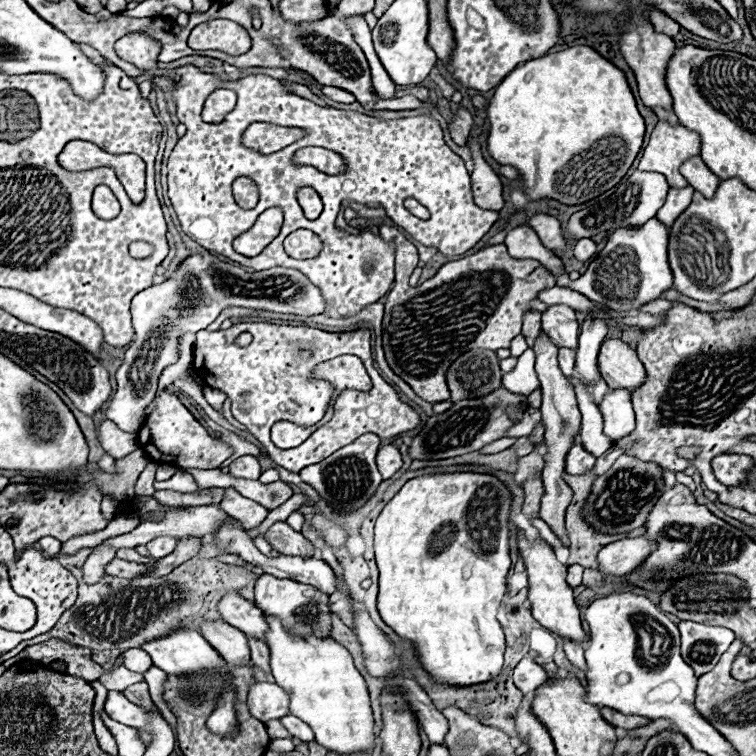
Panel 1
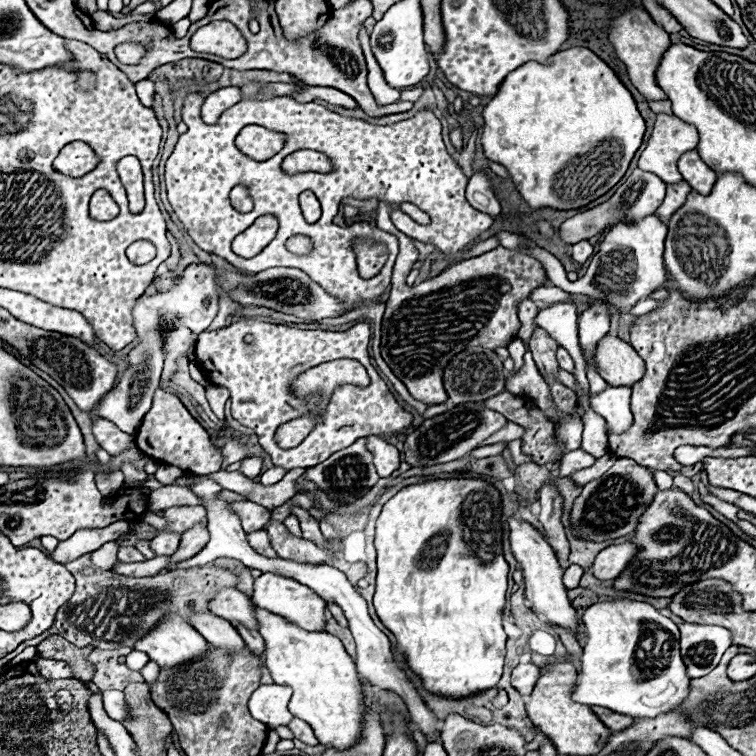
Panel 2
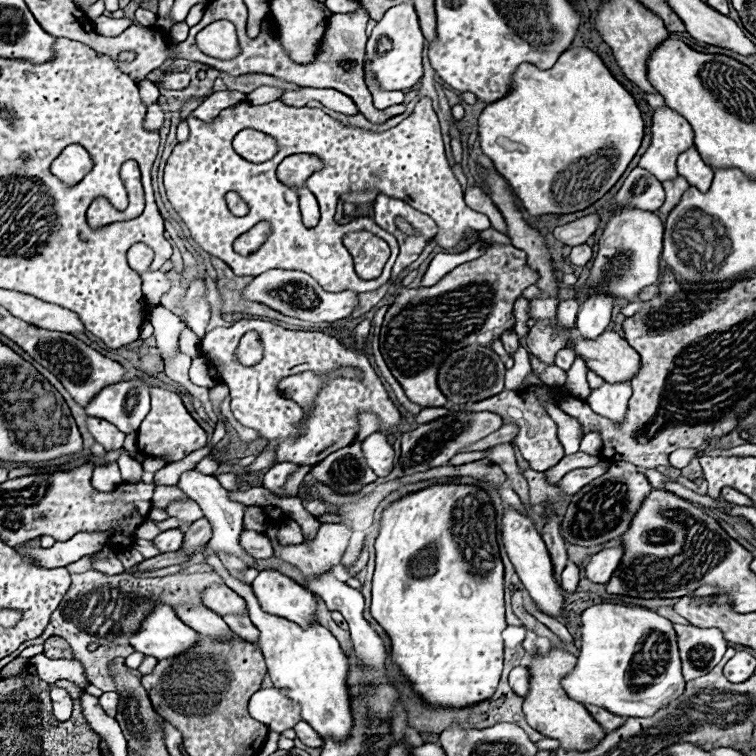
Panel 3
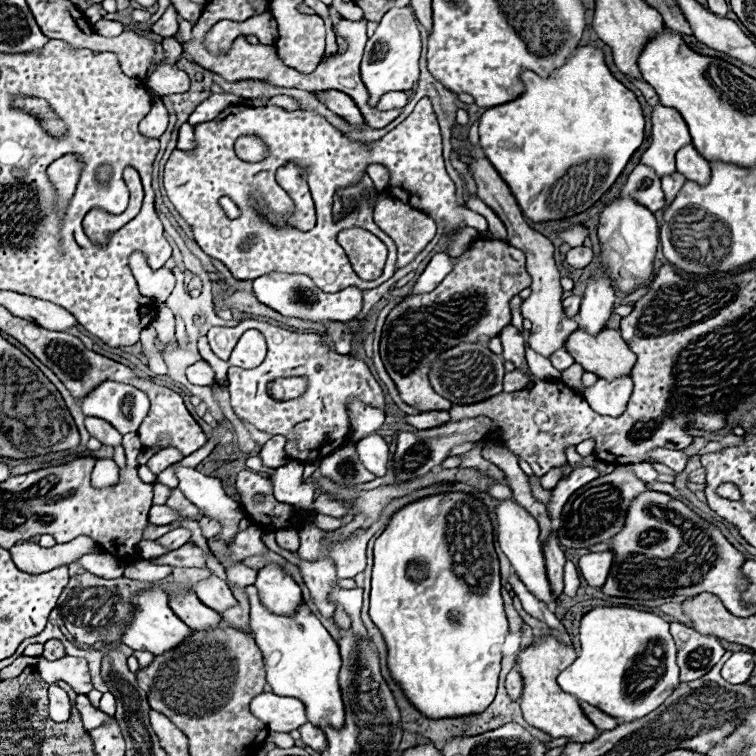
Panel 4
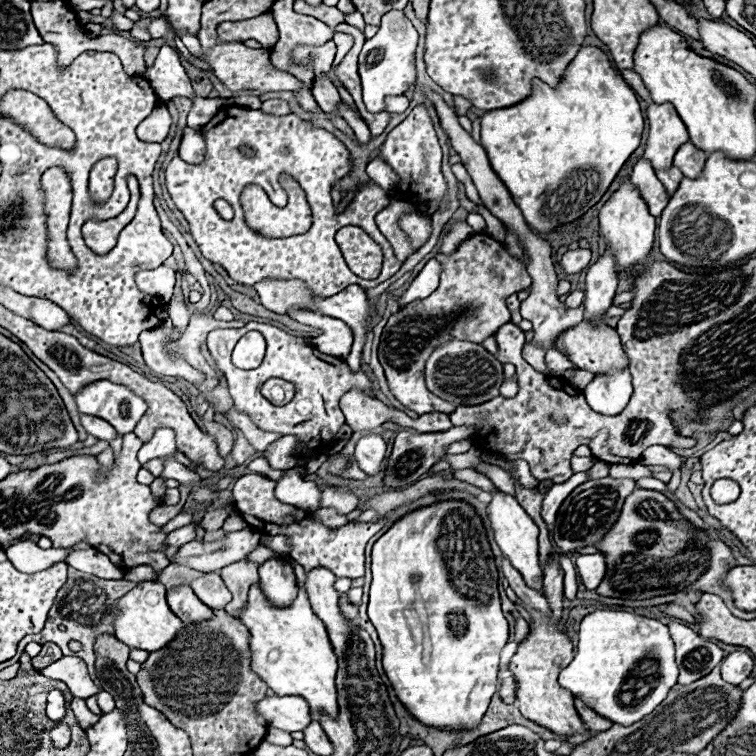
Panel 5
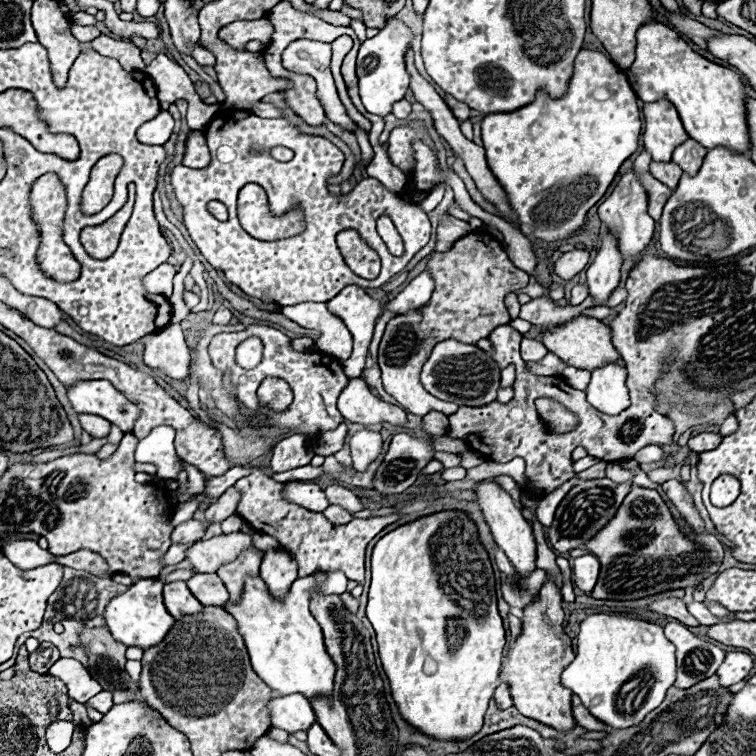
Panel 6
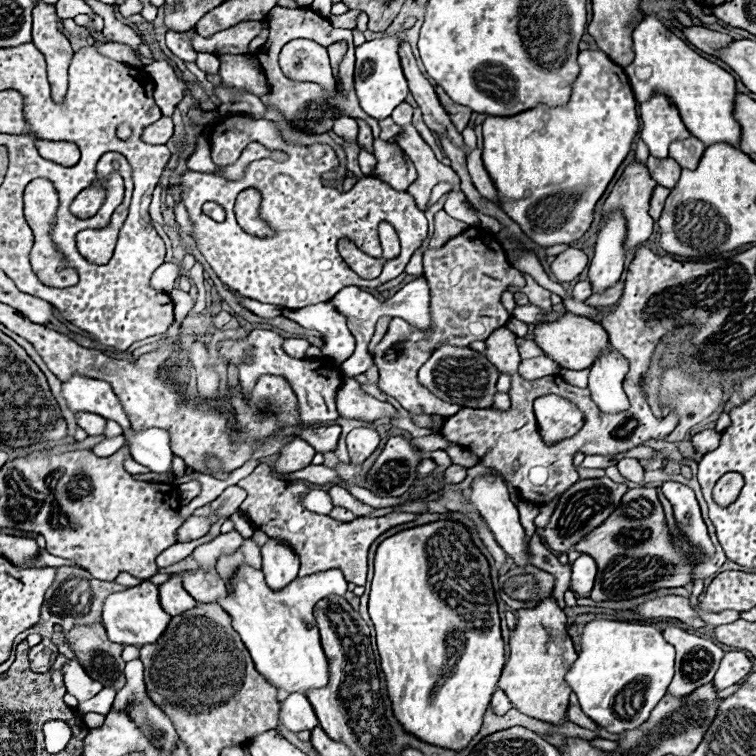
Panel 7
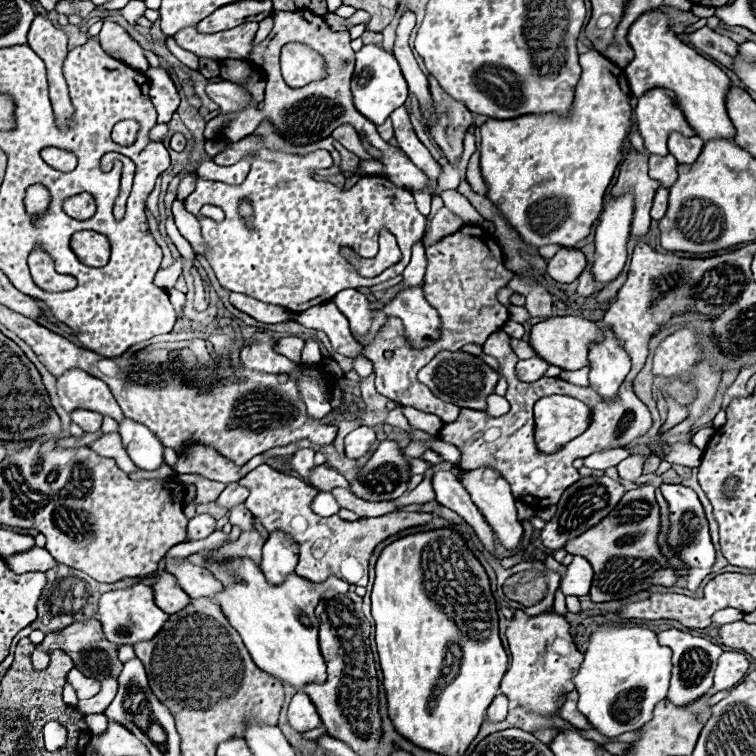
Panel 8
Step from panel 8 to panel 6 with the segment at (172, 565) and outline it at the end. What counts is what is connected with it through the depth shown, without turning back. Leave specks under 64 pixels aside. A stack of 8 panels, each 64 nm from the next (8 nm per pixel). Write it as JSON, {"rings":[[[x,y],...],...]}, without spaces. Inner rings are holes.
{"rings":[[[194,574],[186,584],[204,606],[224,606],[230,598],[226,586],[216,574]]]}

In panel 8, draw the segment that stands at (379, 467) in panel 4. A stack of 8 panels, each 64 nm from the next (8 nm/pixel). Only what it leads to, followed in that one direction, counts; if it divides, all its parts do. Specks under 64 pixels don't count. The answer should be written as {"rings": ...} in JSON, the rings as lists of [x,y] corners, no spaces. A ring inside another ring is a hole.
{"rings":[[[360,426],[344,438],[344,444],[346,444],[346,456],[348,458],[352,458],[352,460],[362,458],[376,444],[376,432],[370,426]]]}

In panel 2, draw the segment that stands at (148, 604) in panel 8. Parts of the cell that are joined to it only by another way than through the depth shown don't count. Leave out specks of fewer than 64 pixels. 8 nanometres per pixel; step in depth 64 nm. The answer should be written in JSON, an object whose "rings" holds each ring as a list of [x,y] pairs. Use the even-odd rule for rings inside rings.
{"rings":[[[168,616],[156,624],[154,632],[138,640],[136,648],[146,652],[160,668],[176,668],[200,660],[208,650],[208,642],[180,616]]]}

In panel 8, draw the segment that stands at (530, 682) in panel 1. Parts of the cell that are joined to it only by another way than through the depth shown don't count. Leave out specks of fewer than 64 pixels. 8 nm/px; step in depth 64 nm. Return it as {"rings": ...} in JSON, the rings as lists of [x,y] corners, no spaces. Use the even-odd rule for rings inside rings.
{"rings":[[[498,694],[488,706],[488,720],[502,720],[506,714],[508,714],[508,698],[504,694]]]}

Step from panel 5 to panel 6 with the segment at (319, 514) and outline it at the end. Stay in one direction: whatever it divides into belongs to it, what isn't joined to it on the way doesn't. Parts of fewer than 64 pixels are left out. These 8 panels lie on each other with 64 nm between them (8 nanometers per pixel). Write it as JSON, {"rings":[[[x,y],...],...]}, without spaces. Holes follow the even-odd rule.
{"rings":[[[330,505],[322,513],[328,519],[328,521],[335,525],[346,524],[353,519],[352,514],[336,505]]]}

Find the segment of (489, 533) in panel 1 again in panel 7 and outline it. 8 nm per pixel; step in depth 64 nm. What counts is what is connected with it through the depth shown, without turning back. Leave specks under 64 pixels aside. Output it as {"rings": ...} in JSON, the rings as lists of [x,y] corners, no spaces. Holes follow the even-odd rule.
{"rings":[[[444,518],[444,520],[436,520],[430,524],[402,530],[394,536],[386,538],[378,546],[376,556],[374,556],[374,578],[372,578],[372,590],[370,590],[370,600],[368,600],[368,612],[370,612],[370,618],[376,628],[376,644],[378,644],[378,652],[380,652],[382,672],[386,676],[388,696],[392,700],[394,716],[398,718],[398,722],[406,728],[406,732],[418,736],[420,740],[426,740],[428,744],[442,744],[444,748],[454,748],[454,750],[466,748],[466,744],[478,734],[478,730],[482,726],[484,712],[490,704],[492,694],[498,688],[498,678],[500,678],[500,672],[506,662],[504,640],[502,640],[502,632],[500,632],[500,616],[498,616],[498,606],[496,606],[492,578],[490,578],[490,566],[488,566],[486,556],[472,542],[470,530],[460,522]]]}

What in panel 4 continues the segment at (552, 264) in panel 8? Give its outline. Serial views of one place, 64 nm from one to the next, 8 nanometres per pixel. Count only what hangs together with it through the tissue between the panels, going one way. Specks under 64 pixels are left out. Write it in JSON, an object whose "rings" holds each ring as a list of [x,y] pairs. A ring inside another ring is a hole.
{"rings":[[[586,246],[572,248],[566,254],[566,262],[570,268],[584,268],[590,264],[590,260],[592,260],[592,248],[586,248]]]}

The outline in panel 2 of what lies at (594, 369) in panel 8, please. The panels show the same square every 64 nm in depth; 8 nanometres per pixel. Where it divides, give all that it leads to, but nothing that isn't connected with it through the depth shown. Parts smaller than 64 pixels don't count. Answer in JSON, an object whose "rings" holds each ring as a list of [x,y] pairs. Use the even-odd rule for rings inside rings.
{"rings":[[[608,386],[604,392],[590,398],[594,412],[606,420],[608,432],[622,434],[632,426],[630,394],[632,390],[628,386]]]}

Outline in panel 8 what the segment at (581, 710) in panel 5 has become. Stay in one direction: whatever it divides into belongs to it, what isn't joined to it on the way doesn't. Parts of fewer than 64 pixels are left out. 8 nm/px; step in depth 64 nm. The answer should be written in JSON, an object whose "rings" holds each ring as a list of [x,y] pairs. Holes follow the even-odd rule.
{"rings":[[[570,692],[570,694],[566,696],[566,704],[560,708],[560,716],[562,716],[564,720],[568,720],[570,724],[574,724],[576,728],[582,728],[582,730],[592,728],[590,722],[586,720],[586,716],[582,716],[582,714],[578,712],[576,702],[578,702],[578,694],[576,694],[576,692]]]}

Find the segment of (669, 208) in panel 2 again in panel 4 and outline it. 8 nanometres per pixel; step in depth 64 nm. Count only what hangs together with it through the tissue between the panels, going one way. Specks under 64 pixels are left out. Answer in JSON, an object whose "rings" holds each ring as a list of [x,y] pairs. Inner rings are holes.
{"rings":[[[674,172],[674,176],[664,176],[662,178],[662,190],[666,194],[666,206],[664,206],[664,210],[672,204],[672,200],[676,198],[676,194],[682,190],[684,184],[686,184],[686,178],[682,174],[678,174],[678,172]]]}

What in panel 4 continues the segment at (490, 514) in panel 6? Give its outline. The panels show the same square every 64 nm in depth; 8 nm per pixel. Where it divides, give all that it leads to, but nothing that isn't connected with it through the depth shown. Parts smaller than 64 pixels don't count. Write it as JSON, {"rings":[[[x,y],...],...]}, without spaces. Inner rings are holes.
{"rings":[[[500,500],[498,508],[496,508],[496,516],[498,516],[498,542],[502,552],[508,556],[508,560],[512,562],[516,574],[520,576],[520,580],[526,584],[526,588],[538,598],[542,600],[546,606],[556,604],[548,576],[546,576],[546,560],[544,560],[544,552],[542,552],[542,544],[540,544],[540,530],[536,520],[514,500]]]}

